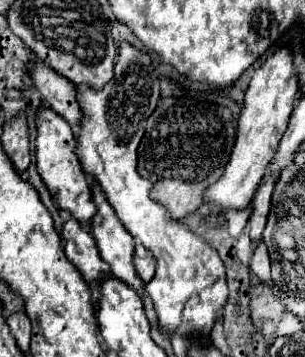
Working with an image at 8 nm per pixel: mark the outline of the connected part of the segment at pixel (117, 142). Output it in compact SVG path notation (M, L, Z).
M127 41L119 43L117 49L117 61L115 61L115 77L109 81L103 89L93 89L79 85L77 87L77 103L81 107L81 127L75 137L75 155L83 167L83 171L99 183L103 189L109 205L115 209L117 217L125 225L125 229L133 235L133 239L141 245L145 245L157 259L157 271L155 277L145 285L145 291L151 295L159 325L167 333L181 333L183 337L189 337L193 331L199 335L209 337L217 315L223 311L227 303L227 279L225 279L225 267L219 259L219 253L203 241L197 233L189 231L189 227L177 219L171 219L167 207L163 207L159 201L151 199L151 181L143 179L137 173L137 147L145 135L145 123L149 115L155 111L159 101L159 77L155 71L153 57L145 51L135 49Z

